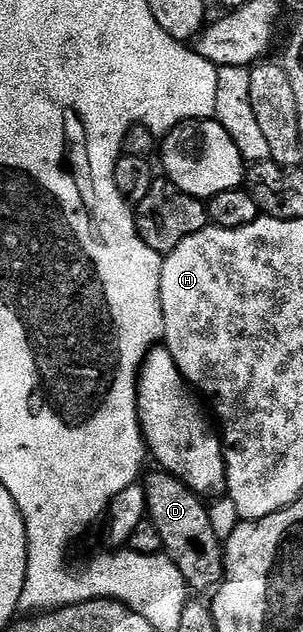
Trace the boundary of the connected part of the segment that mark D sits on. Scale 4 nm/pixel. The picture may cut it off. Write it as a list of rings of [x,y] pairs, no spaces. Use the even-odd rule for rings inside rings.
[[[154,471],[142,478],[141,484],[147,500],[147,517],[161,534],[163,553],[181,571],[192,590],[214,590],[223,580],[223,546],[221,533],[211,522],[211,513],[206,509],[204,498],[194,493],[188,485],[178,481],[171,473]]]

